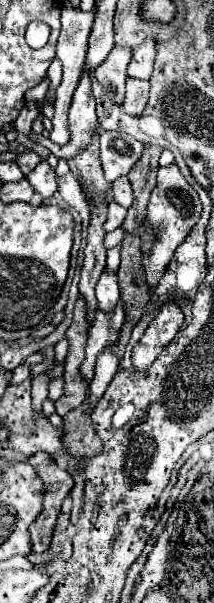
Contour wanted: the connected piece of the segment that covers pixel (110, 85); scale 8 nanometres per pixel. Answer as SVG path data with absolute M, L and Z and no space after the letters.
M114 46L112 54L94 70L96 80L100 82L102 90L108 94L112 102L118 106L124 104L124 90L126 90L126 78L128 78L128 64L130 64L130 52L128 48Z

